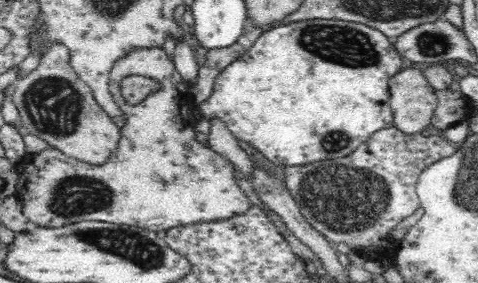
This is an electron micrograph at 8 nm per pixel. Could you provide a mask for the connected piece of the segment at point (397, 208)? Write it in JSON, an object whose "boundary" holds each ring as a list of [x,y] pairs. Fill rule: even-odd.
{"boundary":[[[389,128],[385,132],[377,132],[369,142],[361,144],[353,154],[339,158],[339,160],[319,160],[309,162],[303,166],[279,166],[277,170],[283,170],[283,176],[279,176],[281,186],[287,190],[287,196],[299,206],[299,212],[319,236],[329,240],[333,246],[347,244],[351,250],[357,250],[361,256],[367,256],[371,260],[389,260],[389,266],[397,262],[399,266],[399,250],[401,244],[395,242],[393,230],[411,216],[417,208],[421,208],[421,200],[417,190],[417,178],[419,174],[435,164],[437,160],[453,156],[457,150],[451,146],[445,136],[433,134],[431,138],[425,138],[421,134],[417,136],[403,136],[397,132],[397,128]]]}

